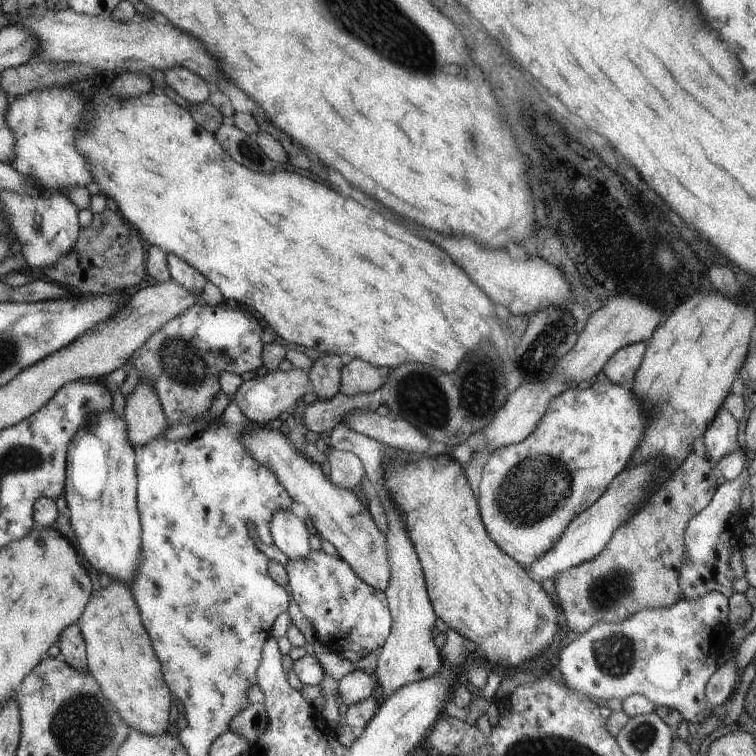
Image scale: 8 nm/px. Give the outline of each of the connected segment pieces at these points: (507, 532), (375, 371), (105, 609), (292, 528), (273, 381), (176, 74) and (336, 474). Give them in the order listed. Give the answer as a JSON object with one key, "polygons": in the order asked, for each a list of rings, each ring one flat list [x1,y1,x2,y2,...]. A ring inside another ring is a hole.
{"polygons":[[[606,380,604,383,595,382,590,388,580,389,575,385,568,388,568,390,564,390,550,404,550,408,545,412,544,418,537,424,532,435,518,444,500,447,492,451,488,462,484,465,477,503,480,505,481,517,489,535,504,552,513,557,515,561,518,561,518,564,521,564,522,568,527,569,531,564,534,564,535,560,538,560,545,552,548,552,561,539,561,536,564,535,565,528,581,512,592,507,605,494,609,488,609,484,613,482,616,476,625,470,634,458,634,455,636,455,636,450,640,447,641,440,645,438,646,427,649,427,652,419,653,417,650,416,650,412,647,412,645,405,634,394,634,391,629,385,614,384]],[[355,358,342,367,339,392,348,396,374,392,387,381,391,372,392,369]],[[110,580,108,586,101,587,89,600,85,612,76,624,69,626,61,636,61,647,66,660,78,669,78,672,89,672,101,685,105,696,117,707,125,723,133,730,157,735,168,730,172,690,165,680,161,661,158,660,152,637,141,619,136,597,132,588,122,581]],[[291,508,278,511,271,524,274,544,288,556,289,559,303,559,310,550,310,533,306,524,294,515]],[[294,368,290,371,268,371,263,376,255,376,248,381,242,381,232,398,250,421,266,426,270,420,279,418,282,412,294,406,309,391,312,389,307,370]],[[174,67,167,70,165,80,182,98,190,103,203,103,208,101,210,88,200,75,194,74,186,67]],[[328,448,327,460,330,464,329,479,335,485,353,489,365,476,362,461,354,453]]]}

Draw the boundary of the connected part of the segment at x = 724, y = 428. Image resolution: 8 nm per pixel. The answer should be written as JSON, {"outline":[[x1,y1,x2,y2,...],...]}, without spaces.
{"outline":[[723,406,704,432,704,457,714,463,738,446,738,422]]}

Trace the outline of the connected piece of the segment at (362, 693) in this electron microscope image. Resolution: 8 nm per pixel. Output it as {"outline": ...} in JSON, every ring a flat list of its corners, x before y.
{"outline":[[362,669,343,672,338,677,338,681,337,691,348,707,366,700,374,694,374,690,378,690,377,675]]}

